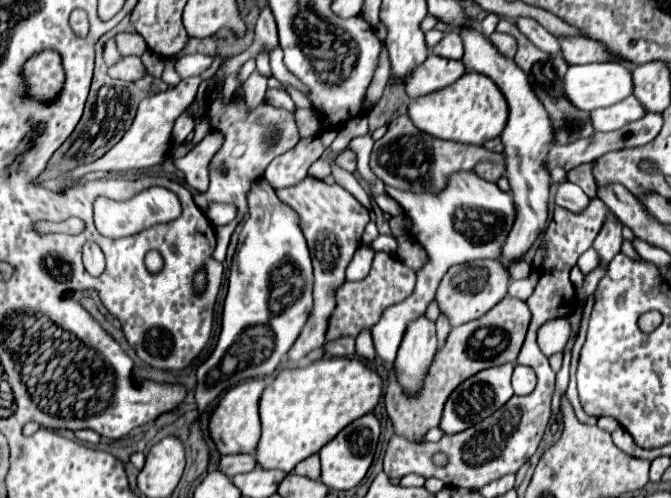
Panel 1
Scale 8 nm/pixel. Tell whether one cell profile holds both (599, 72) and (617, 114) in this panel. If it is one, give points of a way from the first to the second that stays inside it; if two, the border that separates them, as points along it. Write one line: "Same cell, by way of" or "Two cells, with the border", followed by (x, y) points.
Two cells, with the border (591, 112), (594, 109), (611, 107), (612, 105), (618, 104), (620, 103), (620, 101), (626, 100), (628, 97), (633, 96)

